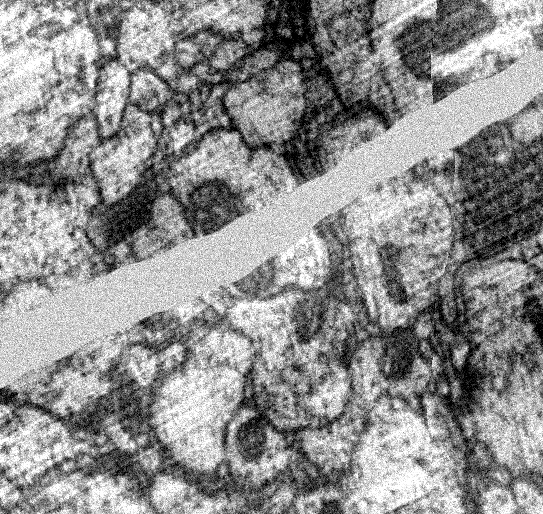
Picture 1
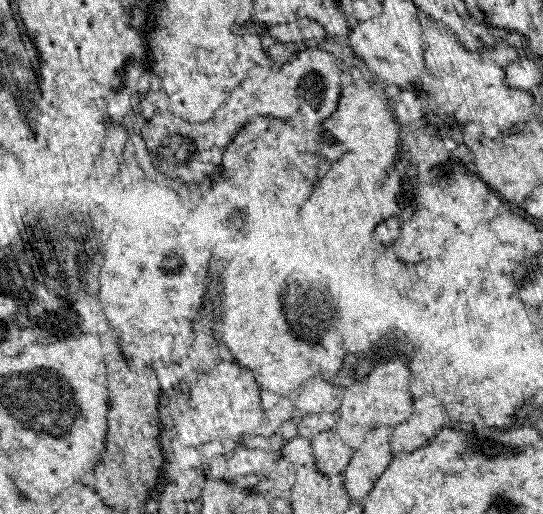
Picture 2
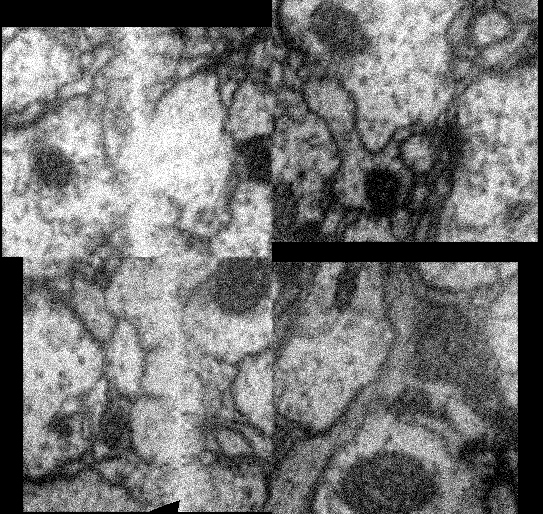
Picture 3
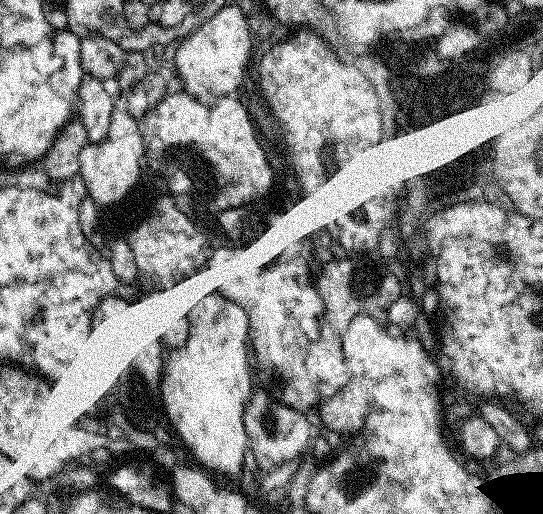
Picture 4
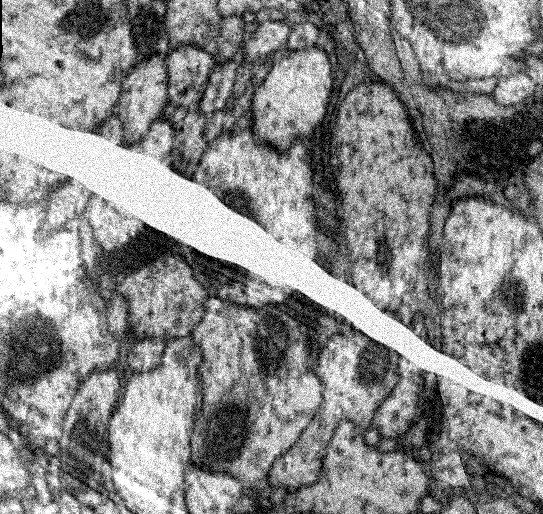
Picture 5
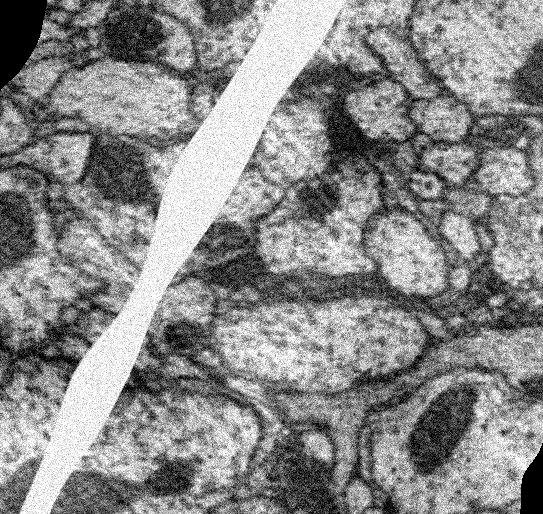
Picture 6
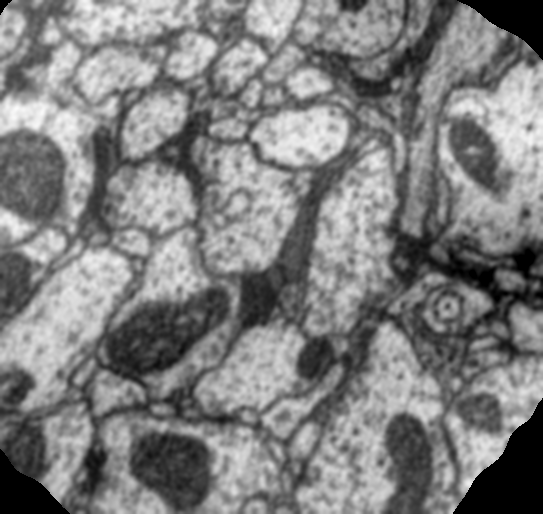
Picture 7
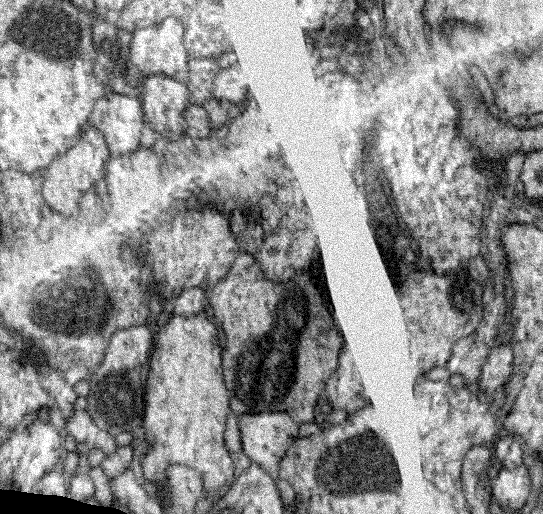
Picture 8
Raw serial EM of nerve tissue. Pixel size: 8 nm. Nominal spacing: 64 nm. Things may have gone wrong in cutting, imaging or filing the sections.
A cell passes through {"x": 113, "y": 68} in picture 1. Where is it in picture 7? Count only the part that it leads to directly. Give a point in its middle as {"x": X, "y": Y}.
{"x": 193, "y": 52}

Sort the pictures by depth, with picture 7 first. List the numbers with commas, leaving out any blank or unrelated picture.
7, 8, 6, 5, 3, 4, 1, 2

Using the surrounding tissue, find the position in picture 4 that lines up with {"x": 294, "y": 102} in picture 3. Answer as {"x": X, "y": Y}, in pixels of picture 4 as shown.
{"x": 318, "y": 401}

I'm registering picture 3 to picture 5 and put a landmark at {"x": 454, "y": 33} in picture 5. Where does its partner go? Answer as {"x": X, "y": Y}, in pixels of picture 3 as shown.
{"x": 395, "y": 466}

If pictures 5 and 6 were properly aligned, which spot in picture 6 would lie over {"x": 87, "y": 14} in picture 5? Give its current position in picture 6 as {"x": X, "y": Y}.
{"x": 542, "y": 83}

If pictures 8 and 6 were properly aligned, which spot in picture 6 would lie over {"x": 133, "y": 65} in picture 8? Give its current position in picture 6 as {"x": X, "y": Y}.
{"x": 491, "y": 144}

